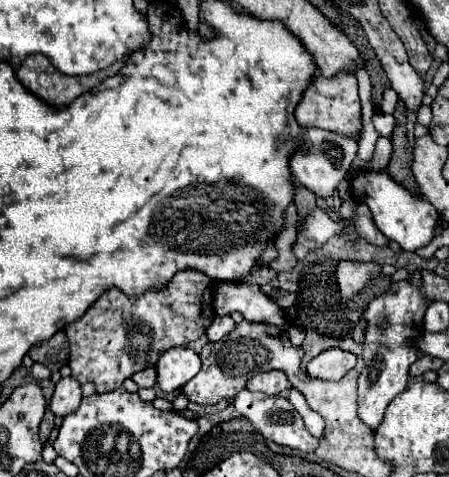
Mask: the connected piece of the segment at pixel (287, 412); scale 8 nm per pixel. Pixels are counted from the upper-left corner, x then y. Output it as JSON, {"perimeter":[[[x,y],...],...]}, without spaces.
{"perimeter":[[[241,390],[235,400],[233,400],[233,406],[235,410],[247,418],[253,428],[265,438],[265,440],[271,440],[279,446],[287,446],[287,448],[293,448],[297,452],[315,452],[317,448],[317,440],[309,434],[309,430],[305,428],[299,412],[291,406],[291,402],[283,396],[269,396],[269,394],[263,394],[263,392],[251,392],[251,390]]]}

